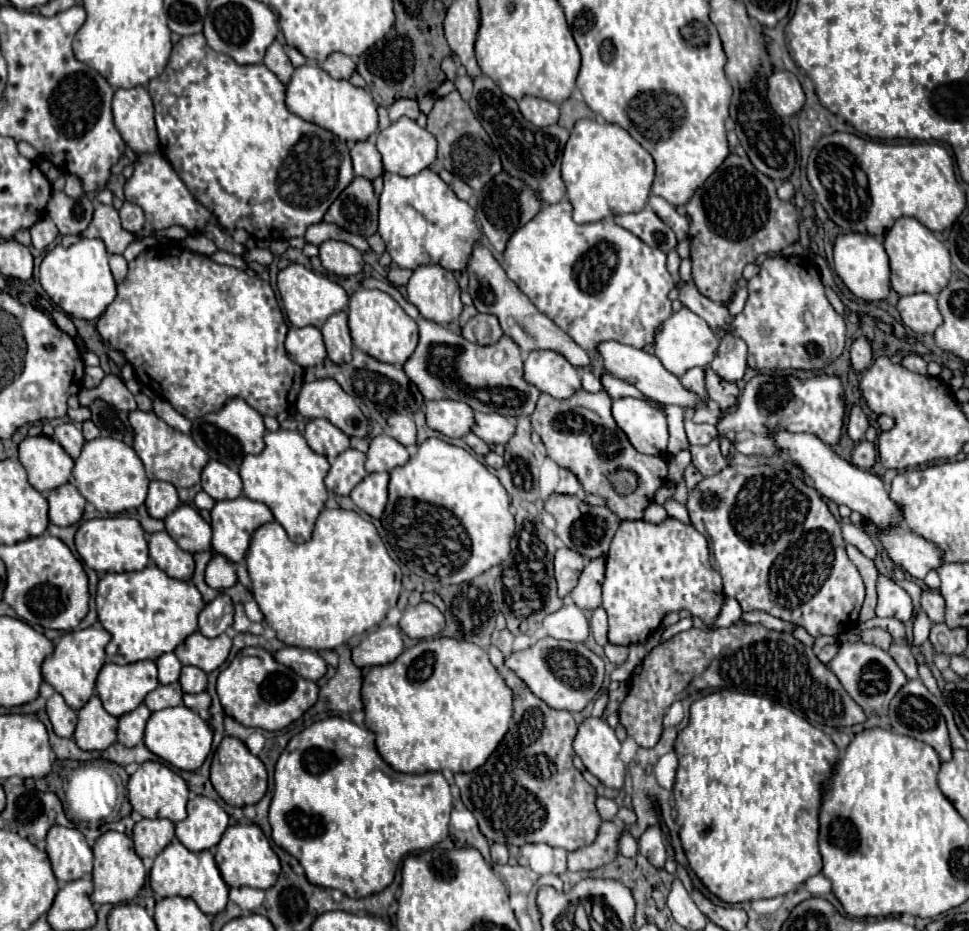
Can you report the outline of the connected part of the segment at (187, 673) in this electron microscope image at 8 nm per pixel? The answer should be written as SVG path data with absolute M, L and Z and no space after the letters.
M184 666L182 674L180 674L180 684L182 684L184 692L190 692L190 694L204 692L204 688L206 688L206 672L202 672L196 666Z

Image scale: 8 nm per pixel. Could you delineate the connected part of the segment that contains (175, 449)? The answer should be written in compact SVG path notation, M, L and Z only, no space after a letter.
M134 410L128 414L128 420L134 428L134 450L138 454L138 458L142 460L146 474L150 480L164 480L176 486L178 496L184 504L190 504L194 500L194 496L202 490L200 484L200 474L204 470L204 466L208 464L208 456L202 448L198 448L198 444L194 444L194 440L174 428L170 428L162 418L158 418L154 412L142 412L142 410Z

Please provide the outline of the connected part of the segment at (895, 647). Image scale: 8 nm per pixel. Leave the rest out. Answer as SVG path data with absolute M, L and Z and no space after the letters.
M892 644L888 654L896 660L896 664L902 668L902 672L906 674L908 680L916 680L918 678L918 668L916 668L916 658L912 656L910 644Z

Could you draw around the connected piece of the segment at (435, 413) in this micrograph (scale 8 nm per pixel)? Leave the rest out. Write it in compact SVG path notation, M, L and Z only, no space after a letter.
M454 400L426 402L426 424L448 438L462 438L474 426L474 410Z

